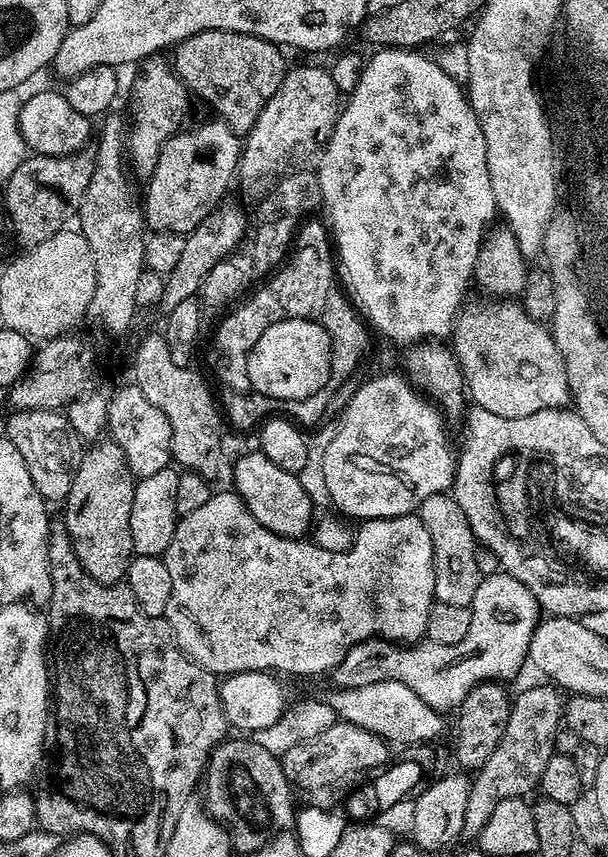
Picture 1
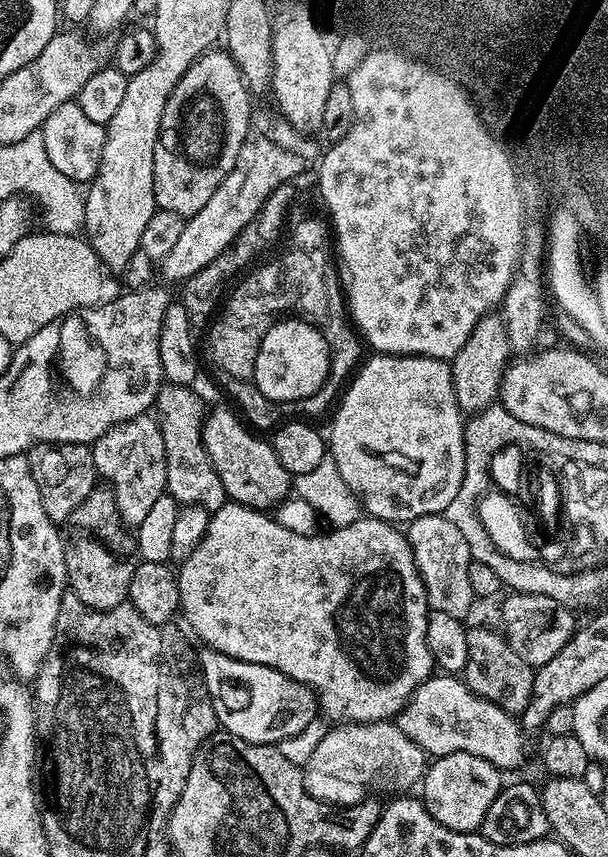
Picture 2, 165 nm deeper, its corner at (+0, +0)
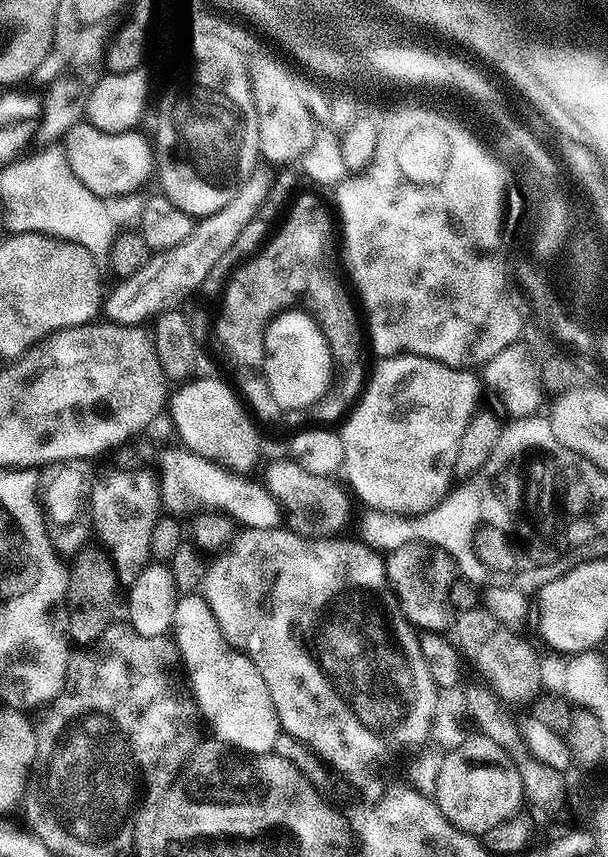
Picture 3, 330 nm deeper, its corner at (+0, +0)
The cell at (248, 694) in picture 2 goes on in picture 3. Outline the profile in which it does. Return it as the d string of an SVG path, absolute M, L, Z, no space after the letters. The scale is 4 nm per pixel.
M184 594L177 599L171 631L173 633L176 632L174 643L176 649L180 651L183 667L187 671L188 668L192 671L190 688L194 693L199 715L203 717L206 724L206 719L208 719L209 726L216 731L213 732L215 739L222 740L228 747L242 752L272 752L281 738L282 725L280 722L280 711L276 708L276 703L270 692L270 686L266 684L262 674L254 666L252 659L228 643L203 595Z

